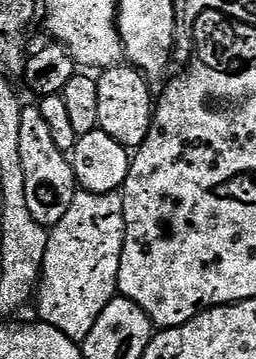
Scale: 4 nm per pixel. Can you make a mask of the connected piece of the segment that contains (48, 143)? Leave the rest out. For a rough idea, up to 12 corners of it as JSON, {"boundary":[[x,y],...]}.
{"boundary":[[37,105],[23,108],[27,208],[51,229],[77,186]]}

